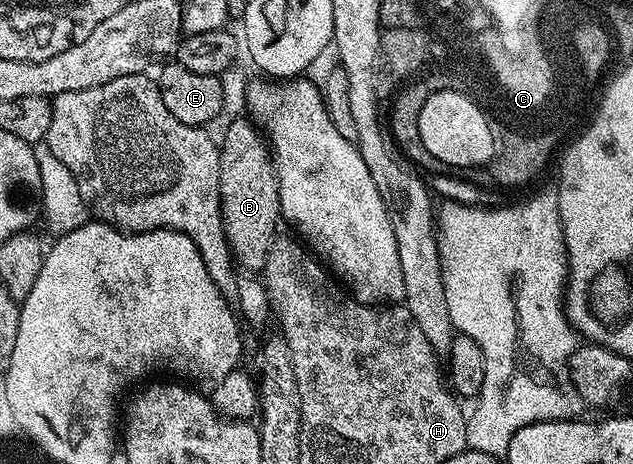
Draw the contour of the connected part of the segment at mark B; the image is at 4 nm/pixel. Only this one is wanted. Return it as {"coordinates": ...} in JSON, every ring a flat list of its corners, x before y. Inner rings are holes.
{"coordinates":[[243,116,227,124,218,155,222,223,233,261,246,272,265,271,268,248,272,248,282,218,278,177,267,139,249,117]]}

